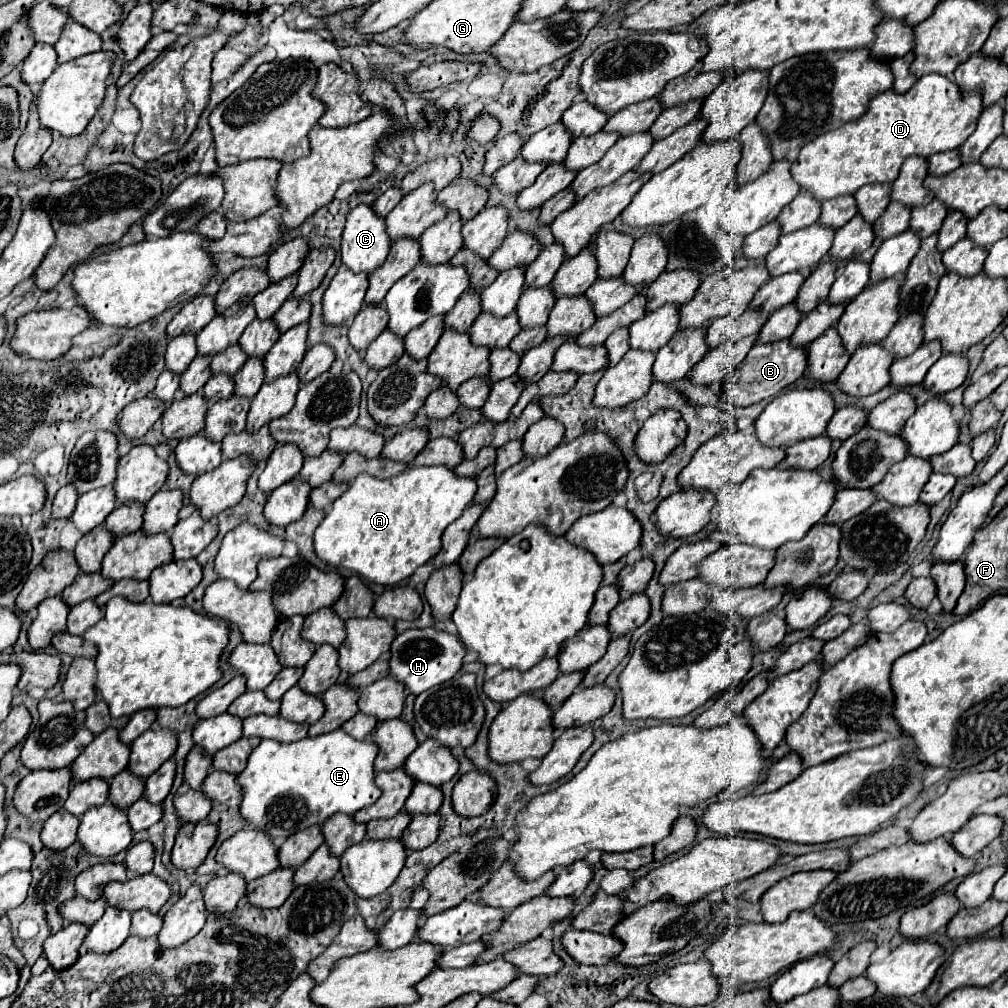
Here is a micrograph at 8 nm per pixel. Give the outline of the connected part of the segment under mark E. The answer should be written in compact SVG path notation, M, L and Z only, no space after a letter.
M341 728L289 744L261 740L249 756L247 768L237 776L243 788L241 816L265 830L273 840L279 840L279 846L297 830L323 824L335 812L353 816L381 796L373 768L377 752L379 746L375 742L355 740Z

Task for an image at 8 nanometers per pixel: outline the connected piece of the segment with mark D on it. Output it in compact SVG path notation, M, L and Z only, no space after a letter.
M925 74L905 94L885 90L883 94L873 96L869 100L867 112L859 120L847 122L837 130L829 130L827 134L821 134L819 138L803 146L799 158L793 162L791 174L803 188L807 188L821 202L837 198L841 194L853 194L865 184L875 184L875 182L891 184L899 176L899 168L907 156L919 154L929 158L937 152L959 148L963 140L967 140L969 134L975 130L981 112L983 112L983 100L979 90L963 94L963 90L953 80L941 74Z

